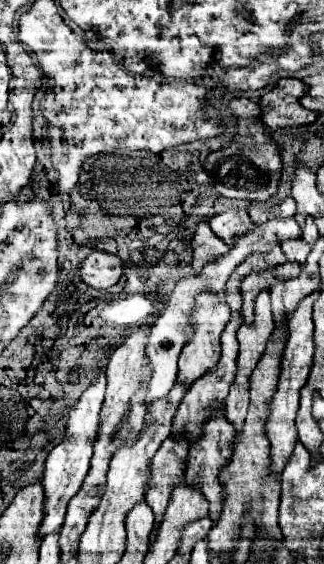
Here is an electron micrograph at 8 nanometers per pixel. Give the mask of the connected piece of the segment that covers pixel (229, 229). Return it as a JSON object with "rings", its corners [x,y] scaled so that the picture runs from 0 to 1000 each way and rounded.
{"rings":[[[710,369],[673,383],[648,387],[648,404],[654,411],[667,411],[667,418],[679,418],[704,436],[728,429],[728,418],[753,418],[753,411],[778,411],[778,404],[790,404],[759,372],[728,372]]]}

